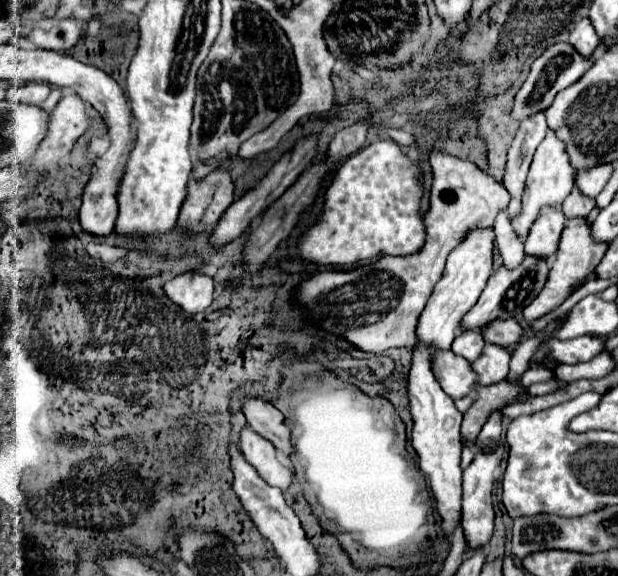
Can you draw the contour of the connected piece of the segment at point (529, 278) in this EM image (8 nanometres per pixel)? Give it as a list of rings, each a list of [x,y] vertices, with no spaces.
[[[527,257],[523,261],[523,265],[519,265],[517,269],[509,271],[509,269],[497,269],[489,281],[487,287],[483,289],[481,297],[477,299],[477,303],[463,315],[459,327],[461,329],[483,329],[485,325],[489,325],[495,319],[509,319],[515,317],[517,313],[521,313],[543,289],[545,281],[547,281],[547,273],[549,273],[549,263],[547,261],[535,261],[533,257]]]

